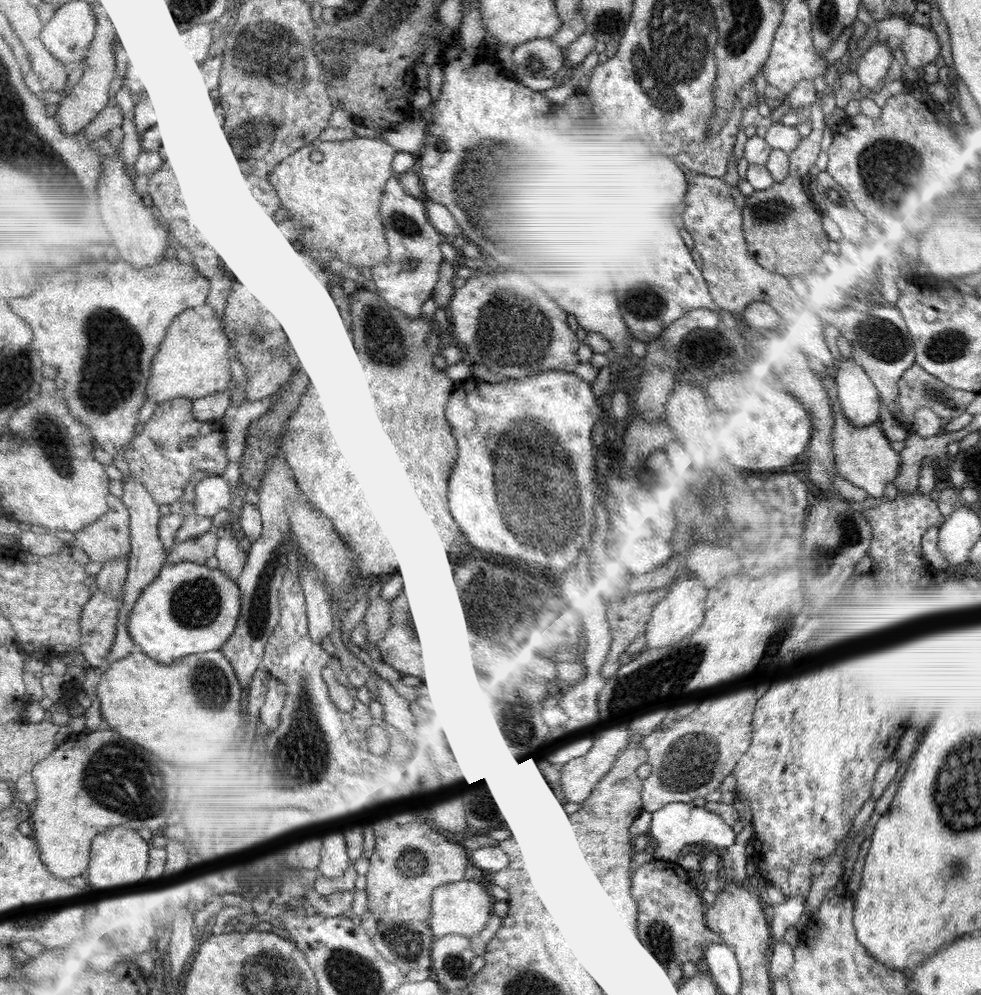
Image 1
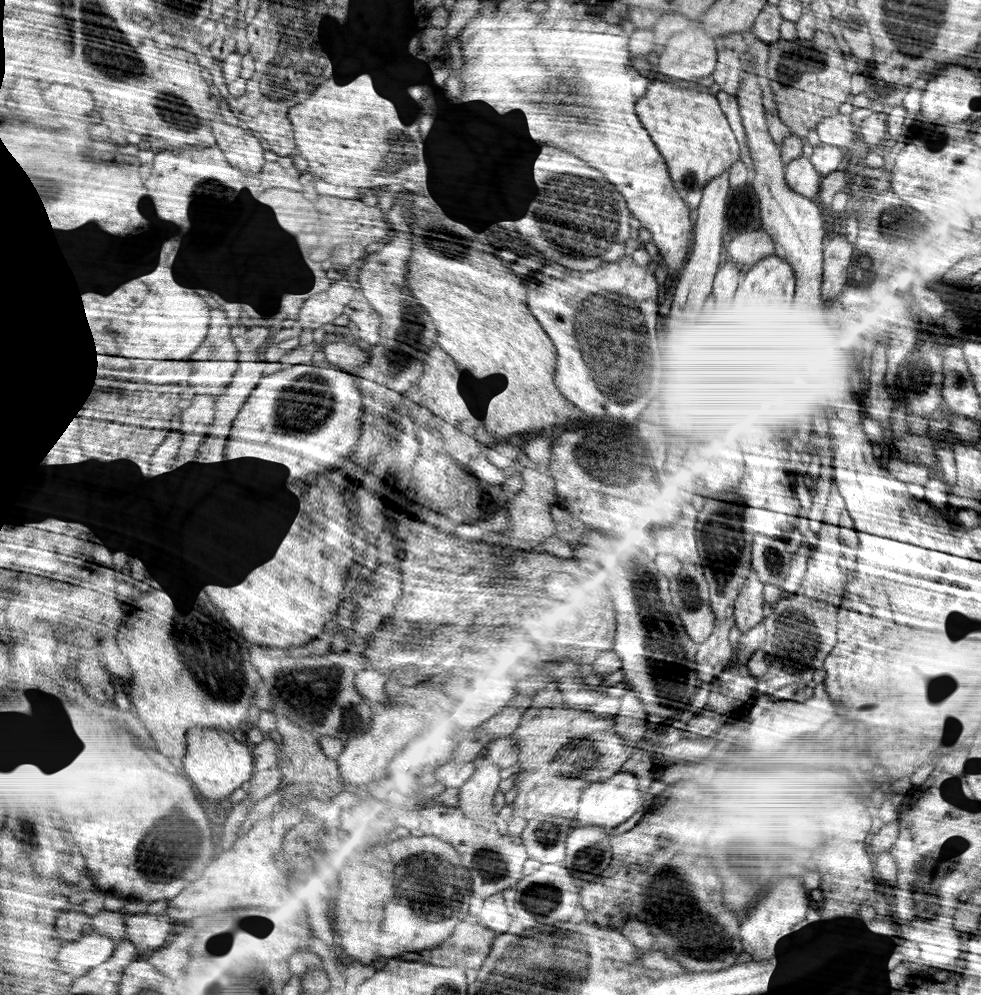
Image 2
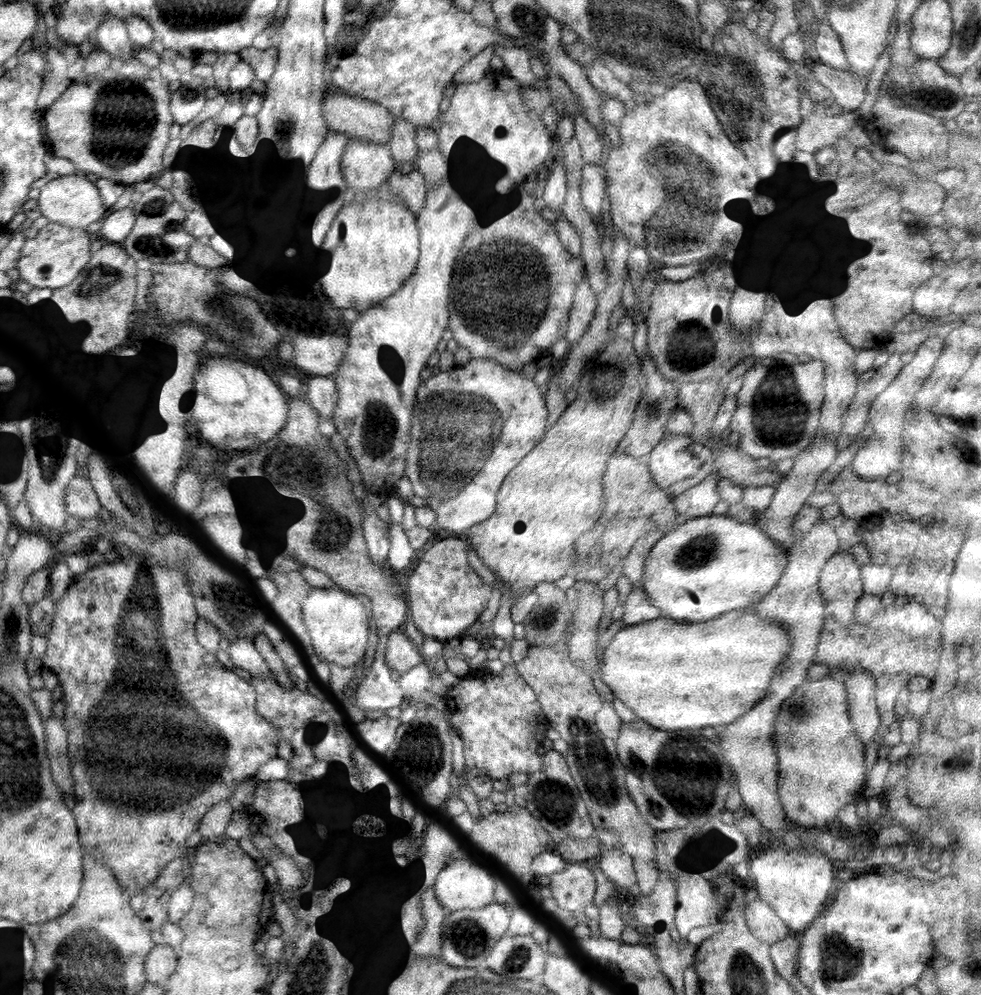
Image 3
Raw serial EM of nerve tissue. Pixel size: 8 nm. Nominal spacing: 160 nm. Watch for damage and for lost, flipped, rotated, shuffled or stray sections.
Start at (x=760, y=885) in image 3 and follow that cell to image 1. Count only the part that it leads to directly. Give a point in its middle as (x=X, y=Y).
(x=121, y=859)

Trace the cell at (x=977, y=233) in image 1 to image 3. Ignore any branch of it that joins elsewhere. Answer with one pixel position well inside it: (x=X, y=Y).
(x=69, y=200)

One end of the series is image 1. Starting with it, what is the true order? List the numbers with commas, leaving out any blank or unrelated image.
1, 2, 3

